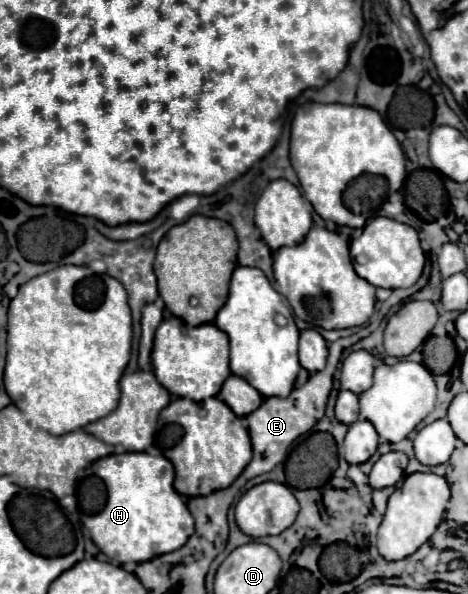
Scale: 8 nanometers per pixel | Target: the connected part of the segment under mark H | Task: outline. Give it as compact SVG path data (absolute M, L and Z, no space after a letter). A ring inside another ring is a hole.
M147 452L111 454L89 468L77 486L81 522L95 546L119 564L139 564L181 548L195 532L193 516L173 488L173 464Z

